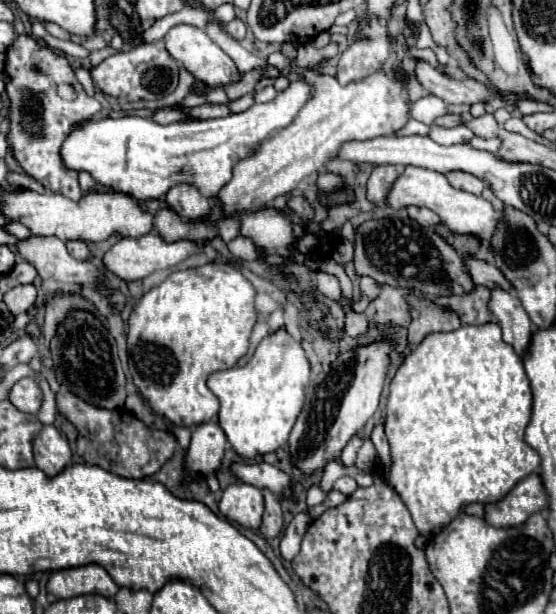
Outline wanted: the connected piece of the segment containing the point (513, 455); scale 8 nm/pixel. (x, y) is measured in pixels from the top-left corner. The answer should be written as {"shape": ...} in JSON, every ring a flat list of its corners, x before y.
{"shape":[[498,323,462,325,450,333,428,335,396,371,386,415,392,457,388,483,402,497,424,537,440,533,470,503,500,501,518,481,540,467,540,455,524,441,524,429,532,417,530,381,520,357,502,341]]}

